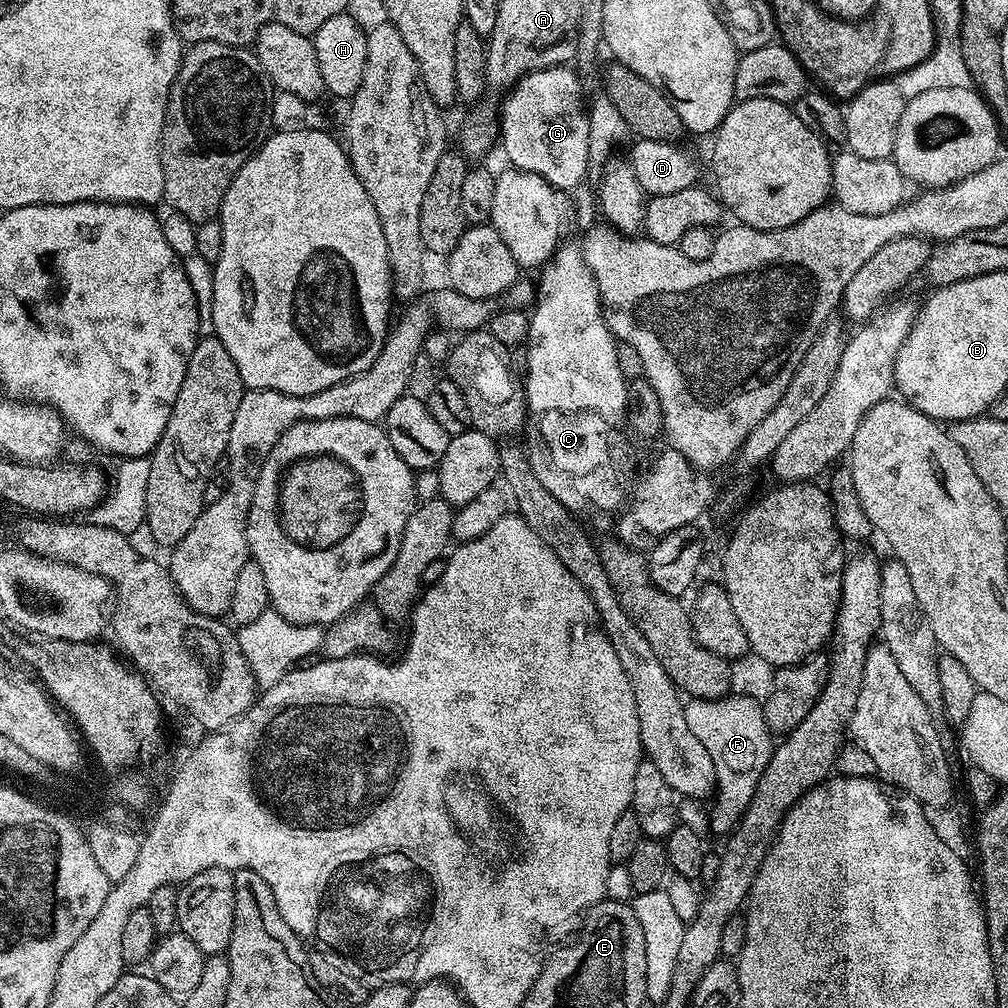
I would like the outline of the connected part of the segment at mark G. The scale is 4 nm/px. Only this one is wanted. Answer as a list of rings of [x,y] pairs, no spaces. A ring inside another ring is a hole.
[[[541,66],[533,71],[527,72],[525,76],[521,76],[515,84],[507,89],[508,97],[504,100],[504,105],[499,105],[498,108],[498,144],[499,147],[504,147],[504,152],[508,155],[508,164],[513,169],[520,169],[530,174],[536,174],[540,178],[544,178],[550,186],[563,190],[573,190],[585,183],[584,175],[590,169],[590,122],[588,121],[588,108],[586,100],[584,104],[584,92],[580,89],[582,84],[581,77],[577,76],[575,71],[568,66]]]

